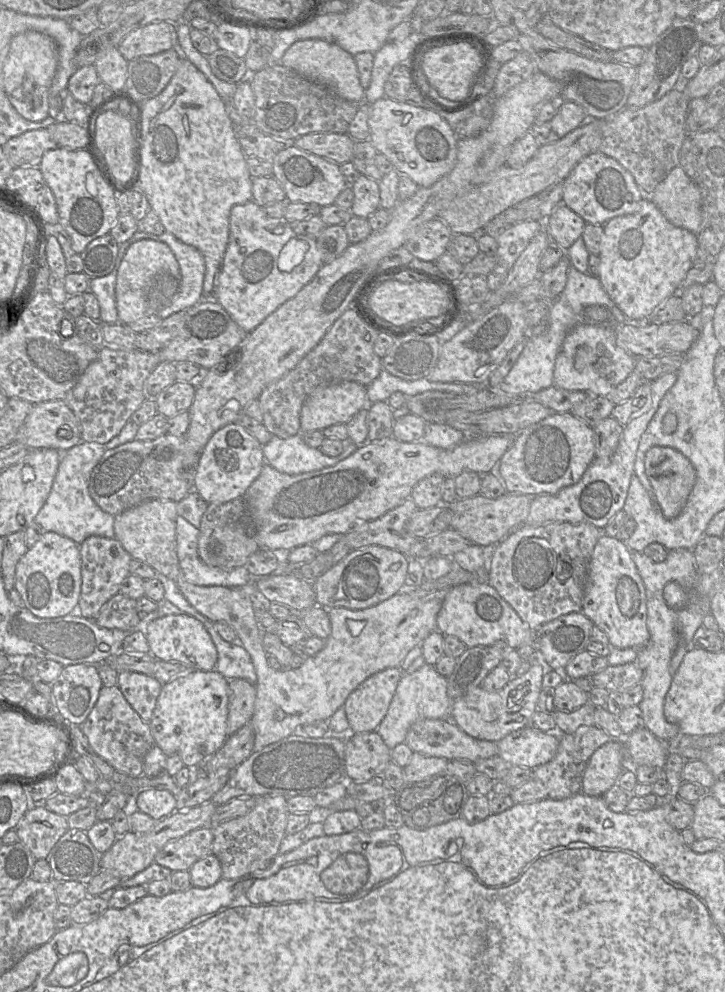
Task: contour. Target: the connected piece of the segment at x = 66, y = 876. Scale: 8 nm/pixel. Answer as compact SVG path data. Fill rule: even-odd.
M68 829L47 857L52 880L55 883L78 881L87 885L102 870L102 855L90 842L86 832Z

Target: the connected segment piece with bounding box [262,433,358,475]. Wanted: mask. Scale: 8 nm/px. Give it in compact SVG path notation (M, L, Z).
M301 433L286 439L273 435L270 441L262 446L266 463L288 475L298 475L334 466L357 449L358 446L353 442L346 442L345 449L339 456L330 457L320 448L308 446Z

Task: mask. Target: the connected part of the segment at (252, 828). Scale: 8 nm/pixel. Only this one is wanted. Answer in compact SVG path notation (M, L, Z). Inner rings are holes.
M282 795L263 797L246 815L213 826L212 854L219 859L225 879L237 879L262 871L280 853L289 815L287 798Z

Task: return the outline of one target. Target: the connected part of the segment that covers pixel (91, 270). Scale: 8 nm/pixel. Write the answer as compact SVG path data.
M110 233L92 240L80 254L83 272L90 278L110 274L118 256L119 246Z

